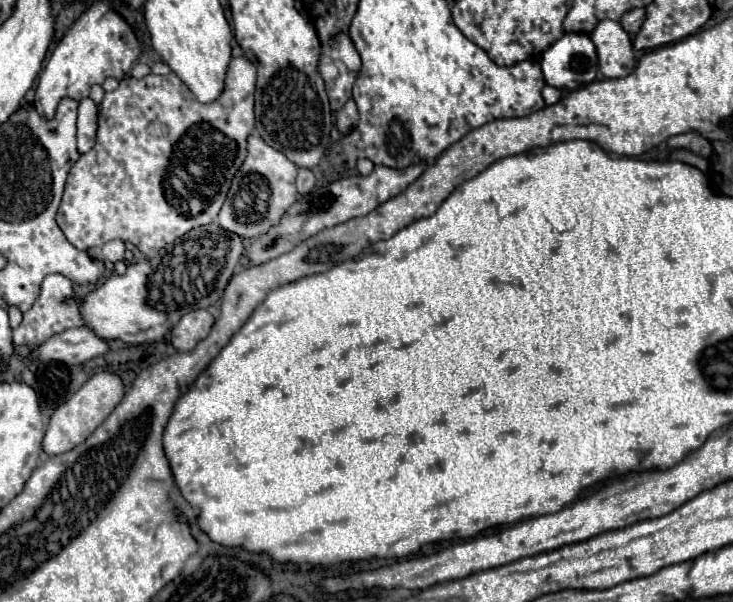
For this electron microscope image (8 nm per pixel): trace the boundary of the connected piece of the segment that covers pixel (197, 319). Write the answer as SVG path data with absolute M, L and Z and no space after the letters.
M205 309L191 311L171 331L171 343L177 351L193 351L199 341L203 341L213 327L213 315Z

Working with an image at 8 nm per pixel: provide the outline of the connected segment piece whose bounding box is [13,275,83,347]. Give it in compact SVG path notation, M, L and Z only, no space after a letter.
M47 275L41 285L39 299L27 313L23 313L21 325L13 331L15 345L39 347L39 343L43 343L43 339L49 339L53 333L63 333L65 329L71 329L71 327L83 327L83 319L79 319L79 311L75 311L75 307L71 307L71 303L63 303L63 299L67 299L67 295L75 295L73 283L63 275Z

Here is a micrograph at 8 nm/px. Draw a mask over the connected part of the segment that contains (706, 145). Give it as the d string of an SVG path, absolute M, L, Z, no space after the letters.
M689 131L689 133L681 133L681 135L675 135L671 139L667 139L667 145L671 149L675 147L687 147L691 149L693 153L701 155L701 157L709 157L711 155L711 143L707 139L703 139L703 135L695 133L695 131Z

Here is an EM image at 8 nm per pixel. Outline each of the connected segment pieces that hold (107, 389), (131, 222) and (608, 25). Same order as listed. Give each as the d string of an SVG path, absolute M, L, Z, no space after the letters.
M101 371L101 373L95 373L93 377L89 377L89 381L67 403L63 403L55 409L55 413L49 421L45 439L43 439L43 451L47 455L59 455L59 453L71 451L71 447L77 447L79 443L83 443L83 439L87 439L87 435L91 435L107 419L107 415L111 415L111 411L121 403L123 393L125 393L123 381L115 373Z
M241 55L229 63L223 95L209 105L197 103L175 73L167 77L151 73L143 79L125 77L115 91L105 93L99 105L95 147L71 167L57 211L57 225L67 241L83 251L97 249L113 239L131 241L151 259L151 255L157 255L167 243L173 243L187 231L217 221L231 179L247 155L247 137L255 129L255 83L257 65Z
M601 21L591 33L591 41L597 47L599 71L607 79L617 79L633 71L635 57L631 39L617 21Z

